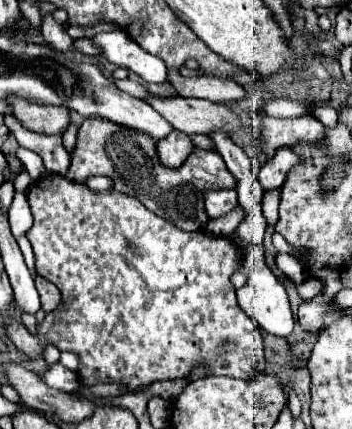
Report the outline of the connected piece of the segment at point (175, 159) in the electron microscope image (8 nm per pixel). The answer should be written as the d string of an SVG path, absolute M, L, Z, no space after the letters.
M172 130L166 138L158 140L156 146L158 146L160 162L164 166L170 166L170 168L180 166L192 154L192 150L196 148L190 134L180 132L180 130Z

